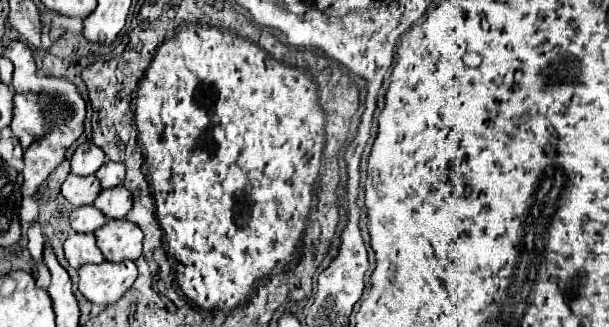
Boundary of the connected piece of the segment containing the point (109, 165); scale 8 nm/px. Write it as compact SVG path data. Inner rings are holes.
M105 161L95 175L101 181L101 187L103 189L111 189L111 187L123 183L123 179L125 179L125 167L123 167L123 163Z

